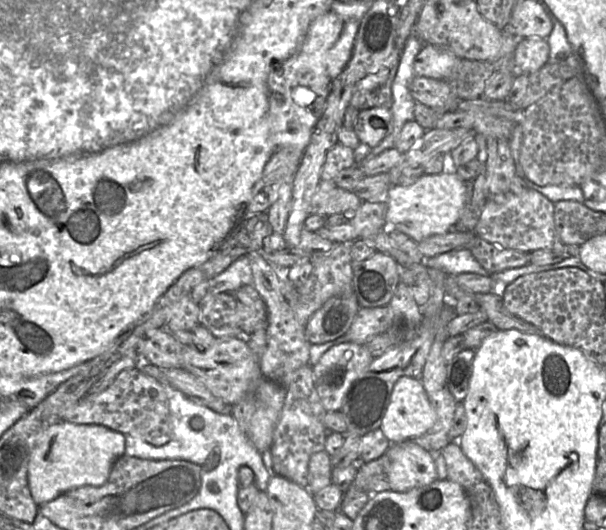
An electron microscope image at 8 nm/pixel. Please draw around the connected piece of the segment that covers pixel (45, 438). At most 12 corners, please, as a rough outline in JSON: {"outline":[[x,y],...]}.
{"outline":[[58,422],[38,439],[28,485],[38,507],[102,486],[125,435]]}

